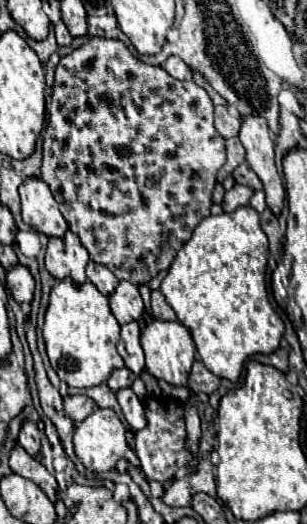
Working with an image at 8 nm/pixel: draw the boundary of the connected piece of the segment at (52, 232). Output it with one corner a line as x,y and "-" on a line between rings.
31,177
19,187
19,195
21,215
29,227
33,227
37,233
43,233
45,237
61,239
65,235
65,231
69,229
67,221
63,219
47,183

